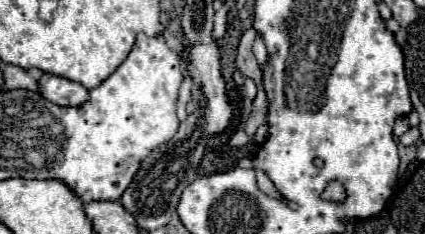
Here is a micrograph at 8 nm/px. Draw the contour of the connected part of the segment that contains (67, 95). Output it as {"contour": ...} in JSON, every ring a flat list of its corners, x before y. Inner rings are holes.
{"contour":[[43,74,39,80,39,94,63,108,79,108,89,100,89,92,81,84,53,74]]}

